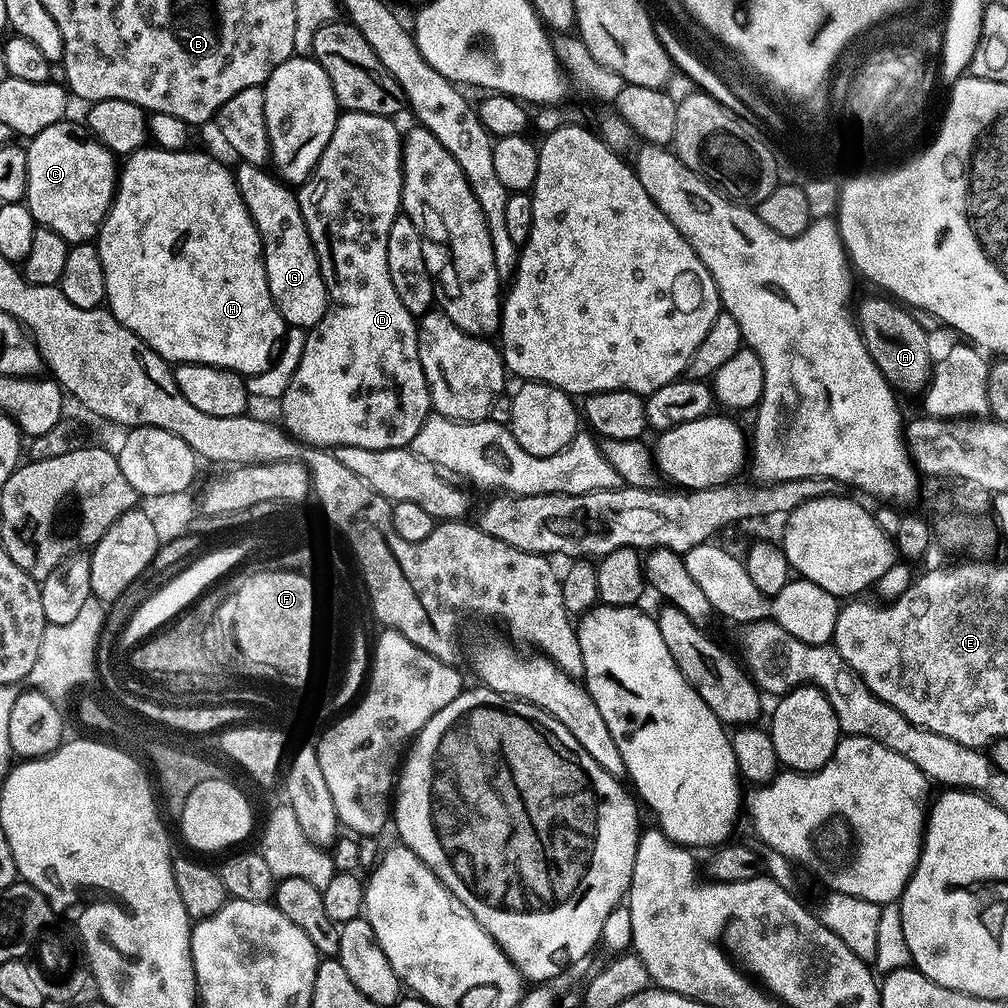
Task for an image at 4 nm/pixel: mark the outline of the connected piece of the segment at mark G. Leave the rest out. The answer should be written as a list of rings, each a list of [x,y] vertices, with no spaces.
[[[243,162],[237,165],[234,168],[236,185],[264,247],[266,282],[270,286],[272,301],[276,303],[285,325],[305,330],[313,328],[326,314],[328,291],[302,218],[297,193],[267,167]]]

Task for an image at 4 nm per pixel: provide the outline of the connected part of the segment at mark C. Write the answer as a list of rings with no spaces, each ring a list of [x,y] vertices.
[[[65,118],[46,126],[38,135],[27,141],[28,150],[28,195],[26,203],[30,214],[42,228],[54,230],[69,245],[92,242],[100,235],[100,227],[108,213],[112,199],[116,196],[118,160],[107,146],[95,140],[83,123],[71,124]]]

